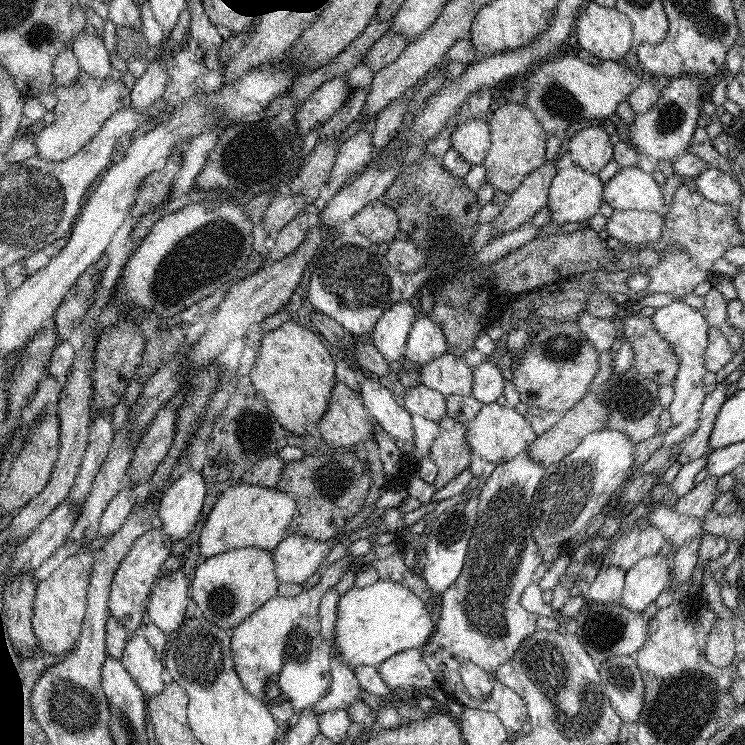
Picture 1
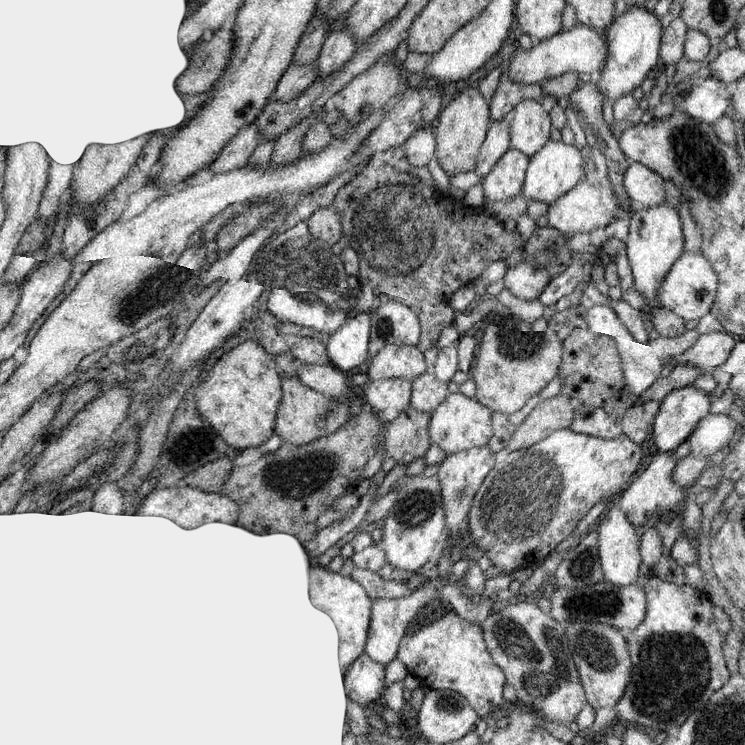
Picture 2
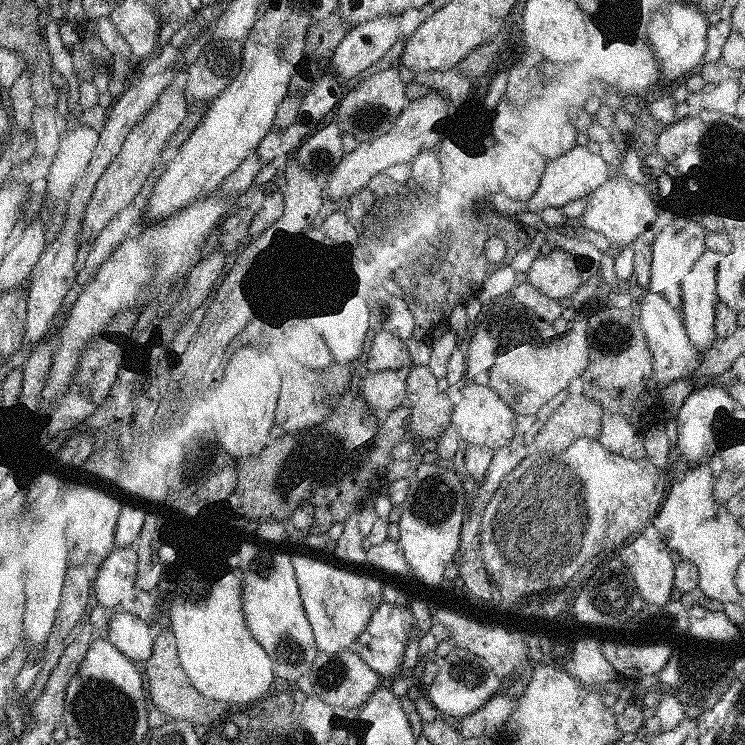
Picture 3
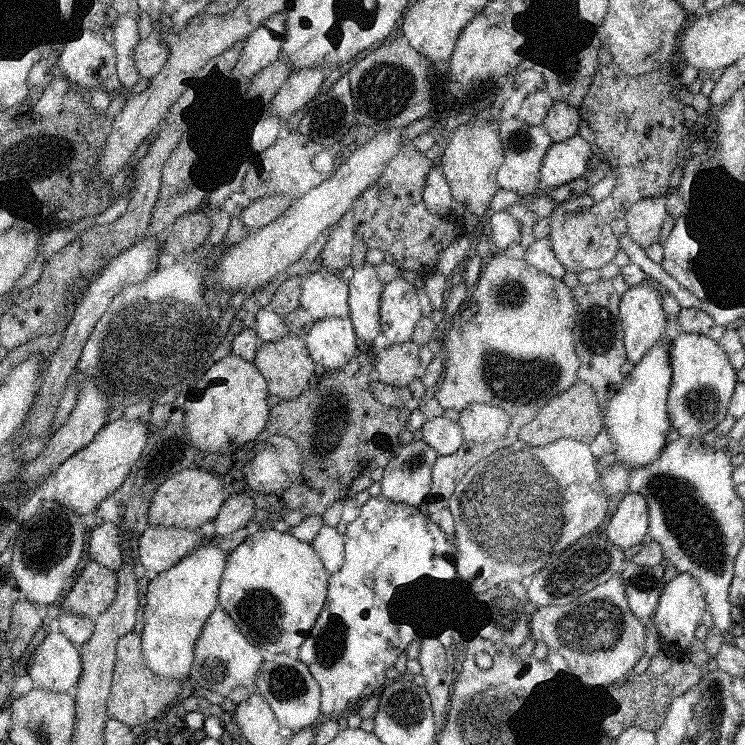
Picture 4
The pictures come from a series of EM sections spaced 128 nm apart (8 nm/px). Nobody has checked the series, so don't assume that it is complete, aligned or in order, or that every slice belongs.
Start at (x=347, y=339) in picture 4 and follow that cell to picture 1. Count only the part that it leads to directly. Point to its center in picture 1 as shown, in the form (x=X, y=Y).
(x=389, y=341)

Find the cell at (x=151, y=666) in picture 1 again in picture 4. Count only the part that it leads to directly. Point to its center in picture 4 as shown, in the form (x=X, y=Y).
(x=57, y=665)

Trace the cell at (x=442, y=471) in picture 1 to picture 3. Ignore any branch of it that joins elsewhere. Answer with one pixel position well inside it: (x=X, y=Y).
(x=427, y=416)

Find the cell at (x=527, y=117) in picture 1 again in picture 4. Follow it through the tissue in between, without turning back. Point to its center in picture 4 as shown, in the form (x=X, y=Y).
(x=471, y=162)

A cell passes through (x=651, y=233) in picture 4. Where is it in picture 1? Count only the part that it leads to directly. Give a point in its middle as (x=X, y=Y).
(x=637, y=228)

